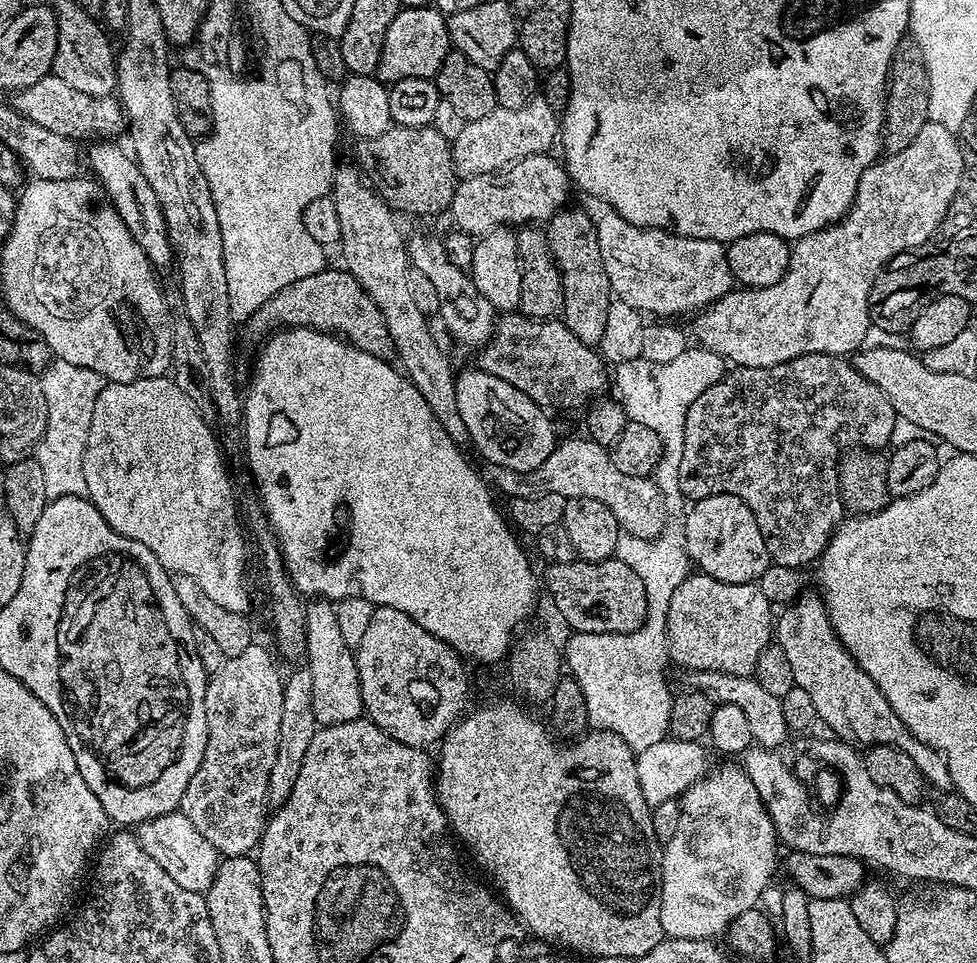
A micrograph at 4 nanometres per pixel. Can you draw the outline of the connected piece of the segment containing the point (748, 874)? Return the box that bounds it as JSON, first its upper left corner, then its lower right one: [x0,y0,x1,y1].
[658,767,778,940]

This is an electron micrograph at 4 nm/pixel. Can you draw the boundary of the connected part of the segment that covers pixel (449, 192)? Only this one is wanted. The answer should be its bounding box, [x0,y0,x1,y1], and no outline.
[355,126,458,216]

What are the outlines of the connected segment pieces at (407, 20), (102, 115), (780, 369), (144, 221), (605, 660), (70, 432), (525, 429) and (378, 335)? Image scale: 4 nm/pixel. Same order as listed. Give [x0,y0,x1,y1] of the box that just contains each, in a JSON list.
[[378,6,450,82],[10,74,126,142],[678,352,897,570],[88,142,174,269],[566,530,690,753],[34,360,108,499],[456,366,558,473],[246,266,396,361]]

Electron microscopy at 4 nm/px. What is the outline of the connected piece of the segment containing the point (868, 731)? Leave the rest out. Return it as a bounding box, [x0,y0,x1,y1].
[774,594,953,793]

